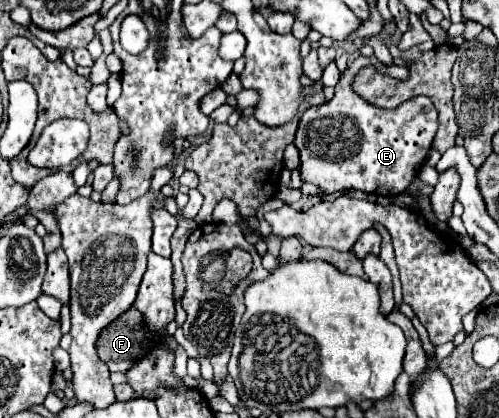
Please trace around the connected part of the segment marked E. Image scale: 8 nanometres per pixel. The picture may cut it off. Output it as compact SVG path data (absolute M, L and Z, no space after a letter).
M358 56L340 76L334 98L322 106L312 106L302 114L294 144L300 150L302 180L312 182L326 192L354 188L394 198L406 190L428 156L438 130L438 112L426 96L410 98L394 110L380 110L378 106L370 106L370 102L362 102L362 98L350 90L350 82L354 82L354 74L368 64L392 78L408 78L410 74L406 66L386 66L374 56Z

